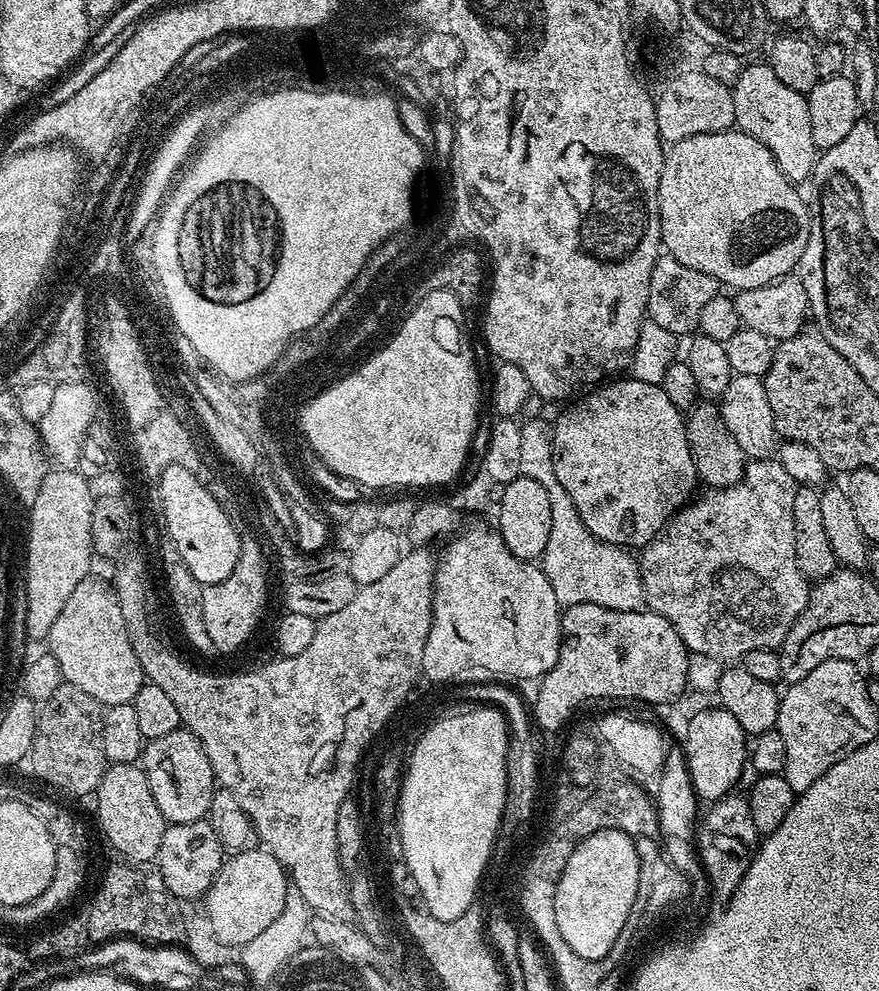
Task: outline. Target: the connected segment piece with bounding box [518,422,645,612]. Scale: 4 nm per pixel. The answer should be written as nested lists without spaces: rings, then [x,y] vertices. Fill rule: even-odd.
[[[520,424],[522,443],[520,460],[521,476],[533,479],[543,486],[550,500],[550,530],[542,555],[542,567],[550,586],[554,586],[554,598],[561,606],[569,604],[597,604],[610,610],[635,612],[645,607],[644,587],[640,581],[640,565],[629,549],[619,544],[599,540],[582,522],[570,494],[562,490],[554,474],[552,461],[552,424]]]

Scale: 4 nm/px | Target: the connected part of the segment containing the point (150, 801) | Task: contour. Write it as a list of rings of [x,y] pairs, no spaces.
[[[109,764],[102,774],[94,793],[96,799],[96,820],[100,823],[100,832],[112,843],[112,848],[129,862],[155,861],[162,846],[162,834],[166,821],[154,794],[150,794],[150,782],[143,767],[134,764]]]

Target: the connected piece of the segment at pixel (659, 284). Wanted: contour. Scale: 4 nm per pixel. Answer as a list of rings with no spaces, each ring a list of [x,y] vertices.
[[[661,254],[654,262],[654,270],[650,270],[647,319],[662,326],[662,330],[670,330],[670,334],[678,338],[687,337],[697,331],[698,317],[710,303],[710,298],[721,295],[721,292],[721,284],[710,278],[710,274],[702,274],[702,270],[690,270],[690,266],[682,266],[678,258]]]

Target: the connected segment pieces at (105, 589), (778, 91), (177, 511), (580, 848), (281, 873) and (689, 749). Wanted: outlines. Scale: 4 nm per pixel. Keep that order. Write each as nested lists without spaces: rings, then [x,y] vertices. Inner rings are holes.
[[[107,579],[78,582],[74,594],[62,606],[62,614],[50,626],[46,648],[58,658],[64,683],[78,686],[78,690],[90,694],[101,706],[131,704],[134,694],[146,683],[122,622],[122,610],[118,610],[118,598]]]
[[[767,62],[749,63],[742,70],[738,82],[732,88],[734,98],[735,127],[750,134],[770,150],[774,162],[782,174],[790,181],[807,181],[816,167],[818,149],[814,146],[814,137],[810,134],[810,110],[805,93],[790,90],[770,70]]]
[[[170,465],[160,478],[162,528],[198,583],[222,582],[239,564],[240,536],[230,518],[212,504],[213,493],[187,468]]]
[[[602,829],[596,833],[590,834],[583,841],[576,845],[576,848],[568,856],[568,861],[565,864],[565,868],[562,869],[560,874],[560,880],[557,882],[556,893],[554,894],[554,918],[558,924],[558,933],[562,934],[563,941],[565,941],[574,953],[578,954],[580,958],[588,960],[598,960],[607,954],[611,946],[614,943],[615,938],[625,928],[625,924],[628,920],[631,907],[634,906],[634,900],[636,899],[636,893],[638,892],[639,882],[639,862],[638,852],[635,850],[636,841],[633,837],[627,835],[622,830],[616,829]]]
[[[256,847],[246,853],[229,855],[220,865],[214,882],[202,897],[204,912],[208,915],[208,924],[220,944],[229,944],[234,950],[246,942],[252,941],[257,934],[262,934],[286,902],[290,887],[287,872],[263,847]]]
[[[719,706],[704,708],[689,718],[688,725],[684,728],[682,749],[693,790],[701,801],[715,802],[729,795],[735,789],[732,787],[739,782],[740,775],[746,772],[746,734],[742,726],[738,726],[738,721],[726,709]]]

